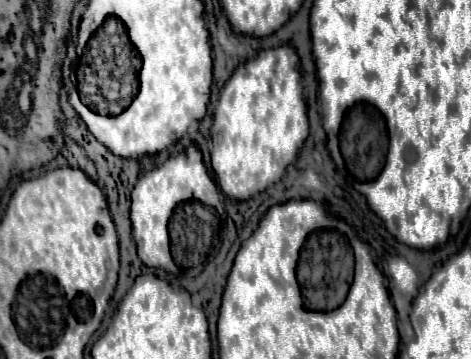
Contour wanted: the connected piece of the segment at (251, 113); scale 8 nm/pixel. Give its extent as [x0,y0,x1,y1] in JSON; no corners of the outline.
[210,46,308,202]

